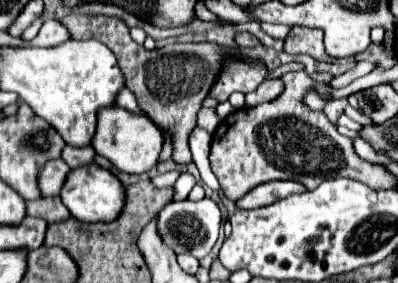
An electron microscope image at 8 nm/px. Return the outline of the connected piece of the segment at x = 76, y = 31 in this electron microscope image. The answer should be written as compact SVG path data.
M66 16L60 20L72 34L74 40L90 40L96 38L102 44L106 44L116 60L118 68L122 70L128 90L134 92L140 108L150 116L152 122L156 122L160 128L170 128L172 140L174 140L174 160L176 162L190 162L192 154L188 148L188 134L196 126L196 114L202 108L202 100L208 96L208 90L222 66L222 58L226 54L238 56L236 48L212 44L212 42L200 42L200 44L170 44L156 48L152 52L144 50L144 46L138 46L130 34L128 26L120 18L110 16Z

